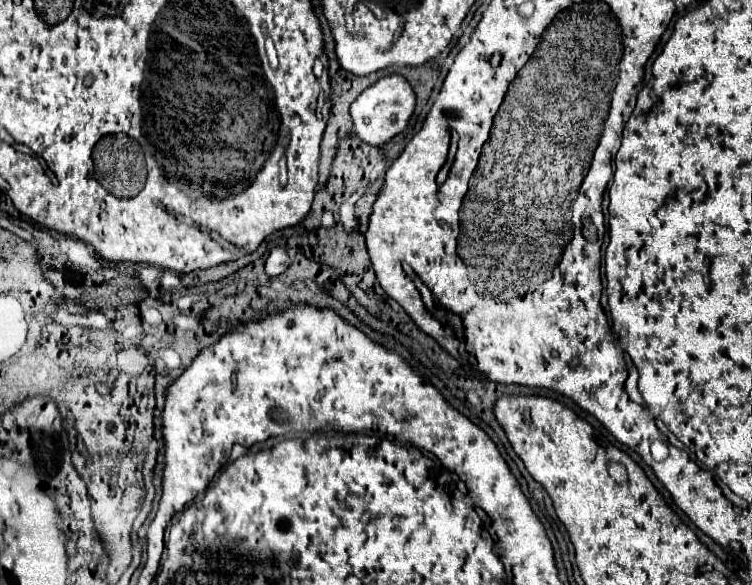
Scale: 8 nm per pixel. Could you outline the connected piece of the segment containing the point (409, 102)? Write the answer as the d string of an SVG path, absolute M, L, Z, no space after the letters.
M389 75L379 79L375 85L367 87L353 103L351 103L351 118L353 129L363 137L369 145L385 145L397 133L407 127L407 121L415 109L415 93L411 85L401 75Z

